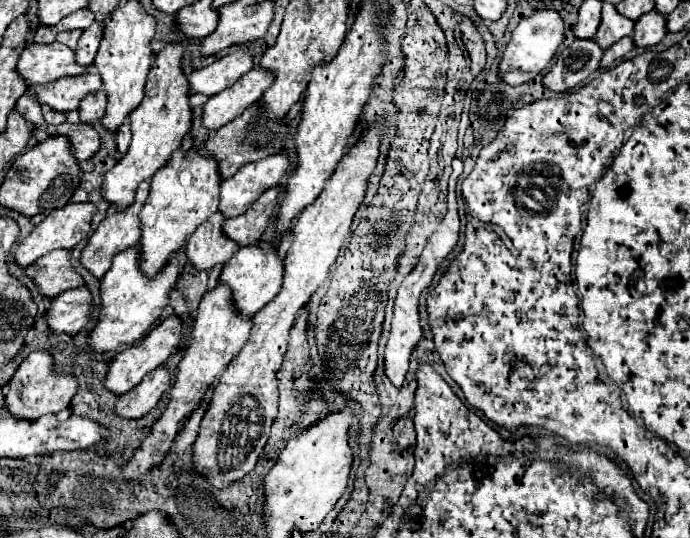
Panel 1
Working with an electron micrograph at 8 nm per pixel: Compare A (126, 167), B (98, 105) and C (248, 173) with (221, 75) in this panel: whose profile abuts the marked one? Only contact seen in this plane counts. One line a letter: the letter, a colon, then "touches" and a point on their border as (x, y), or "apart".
A: touches (188, 84)
B: apart
C: apart

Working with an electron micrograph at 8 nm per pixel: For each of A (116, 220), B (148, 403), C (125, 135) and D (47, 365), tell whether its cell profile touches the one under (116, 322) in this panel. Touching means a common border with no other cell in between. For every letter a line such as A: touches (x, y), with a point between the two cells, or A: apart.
A: touches (115, 255)
B: apart
C: apart
D: apart

